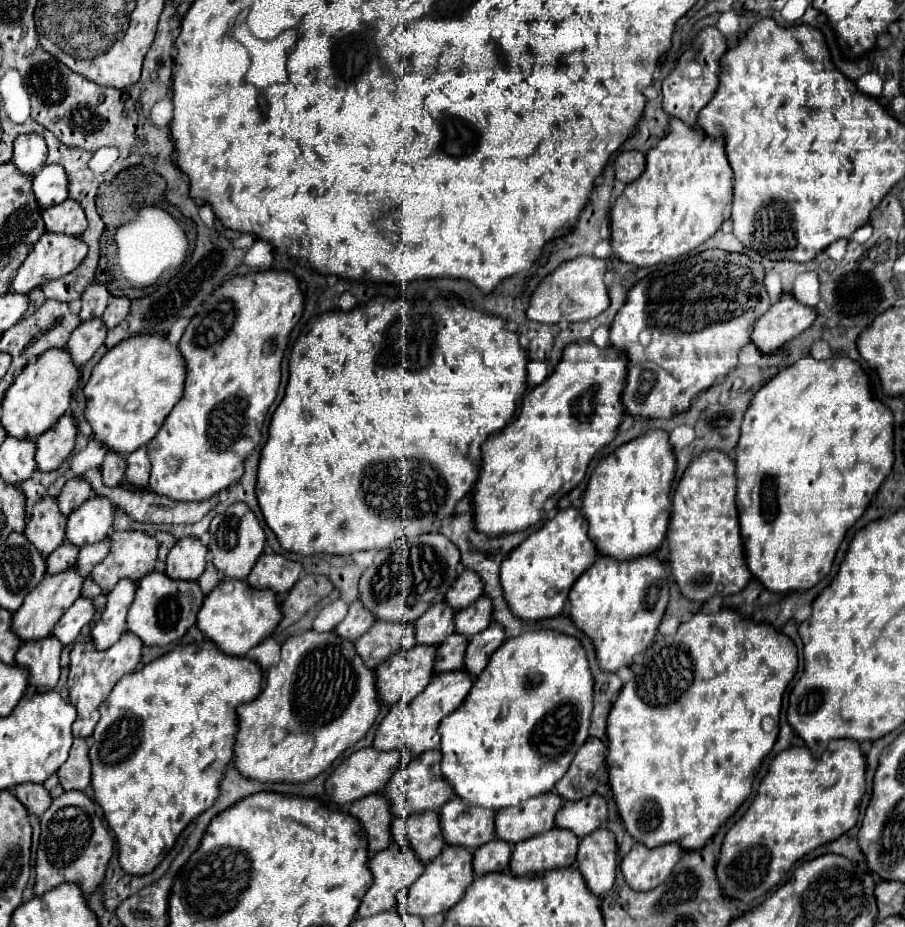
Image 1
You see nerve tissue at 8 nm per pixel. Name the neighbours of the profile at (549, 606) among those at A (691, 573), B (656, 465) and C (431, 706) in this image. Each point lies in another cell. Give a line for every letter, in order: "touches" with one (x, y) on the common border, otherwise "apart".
A: apart
B: touches (588, 533)
C: apart

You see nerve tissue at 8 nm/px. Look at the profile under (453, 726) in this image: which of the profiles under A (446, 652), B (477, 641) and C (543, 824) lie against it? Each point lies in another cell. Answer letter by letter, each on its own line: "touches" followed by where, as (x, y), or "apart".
A: apart
B: touches (490, 657)
C: touches (524, 801)

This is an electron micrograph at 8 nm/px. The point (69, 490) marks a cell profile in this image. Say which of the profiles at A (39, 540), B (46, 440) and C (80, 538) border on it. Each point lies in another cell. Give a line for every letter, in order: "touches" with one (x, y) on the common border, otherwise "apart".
A: touches (59, 508)
B: apart
C: touches (81, 504)

